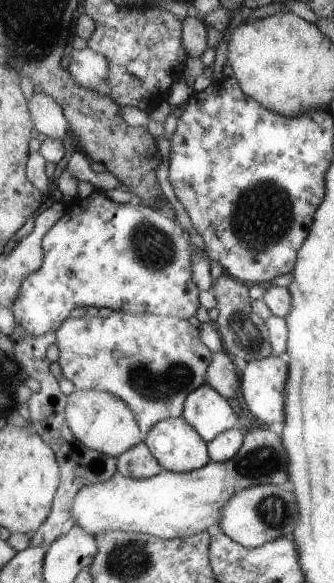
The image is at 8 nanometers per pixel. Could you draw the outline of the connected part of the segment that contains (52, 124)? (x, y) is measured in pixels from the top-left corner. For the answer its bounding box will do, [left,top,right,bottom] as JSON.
[29,91,69,140]

